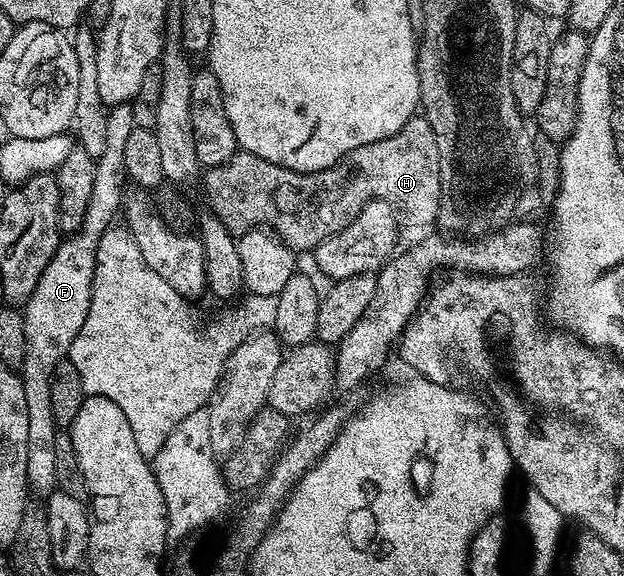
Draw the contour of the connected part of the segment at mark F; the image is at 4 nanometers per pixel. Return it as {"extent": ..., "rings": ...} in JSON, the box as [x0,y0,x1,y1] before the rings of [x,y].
{"extent":[20,105,136,496],"rings":[[[121,105],[109,111],[107,148],[94,163],[96,180],[92,184],[92,200],[88,200],[88,208],[77,230],[59,241],[52,260],[48,260],[48,268],[44,268],[40,276],[40,284],[36,284],[36,292],[32,292],[32,296],[26,301],[22,310],[26,355],[20,367],[20,377],[24,388],[24,404],[28,408],[26,484],[31,491],[39,490],[42,496],[50,494],[56,486],[54,441],[59,431],[55,427],[52,416],[50,381],[56,364],[69,355],[72,340],[84,324],[84,316],[88,314],[94,283],[96,248],[100,244],[100,236],[105,230],[109,230],[115,221],[114,213],[122,202],[124,140],[128,140],[128,132],[132,132],[136,125],[133,112],[126,109],[130,108]]]}

